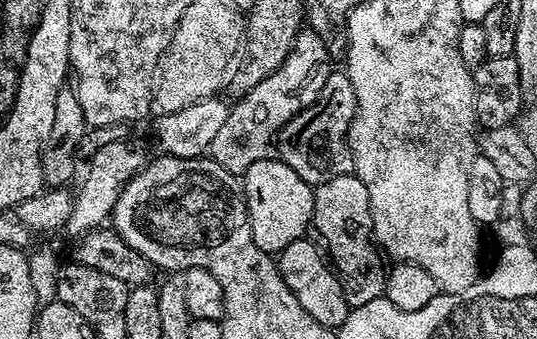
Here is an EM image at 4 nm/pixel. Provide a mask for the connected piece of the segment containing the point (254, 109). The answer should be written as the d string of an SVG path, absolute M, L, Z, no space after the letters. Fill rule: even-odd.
M311 28L301 29L294 40L294 48L290 48L290 56L286 56L276 71L267 74L249 94L243 95L236 107L229 109L226 124L218 128L218 136L214 136L210 151L211 158L222 164L222 168L243 176L250 164L273 153L276 135L285 124L314 104L318 92L326 88L326 80L334 72L328 46L320 38L323 37Z

